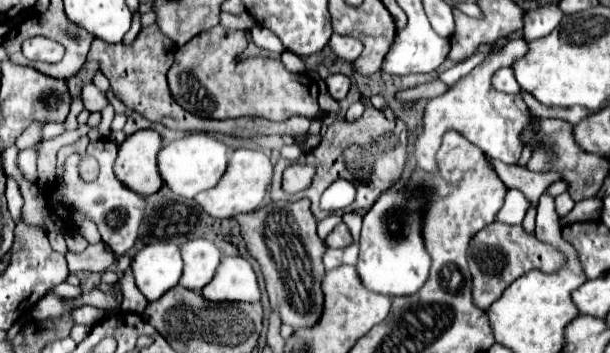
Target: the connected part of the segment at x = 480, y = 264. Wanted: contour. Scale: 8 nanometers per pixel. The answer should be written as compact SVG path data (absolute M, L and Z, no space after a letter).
M491 223L481 229L471 239L467 259L473 275L473 301L479 305L479 309L489 309L489 305L501 297L507 285L528 271L537 268L552 273L565 265L563 254L552 245L542 243L534 234L527 234L523 227L507 223Z

